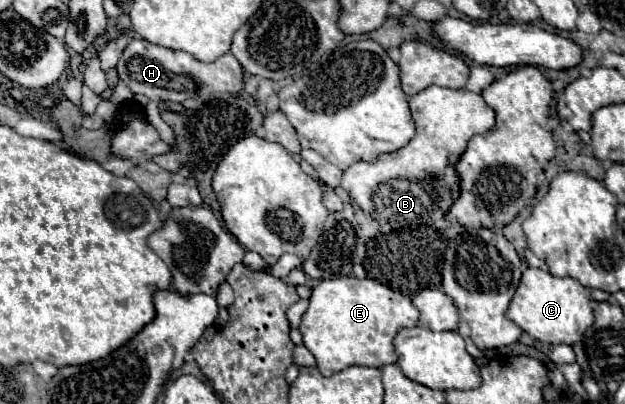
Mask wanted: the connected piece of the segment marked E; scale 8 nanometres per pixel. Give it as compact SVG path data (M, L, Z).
M341 276L321 279L315 283L309 309L301 321L301 333L305 347L315 355L317 367L325 377L339 373L351 365L385 367L397 361L393 339L399 329L415 327L419 311L409 297L395 293L393 289L373 281L357 277Z

